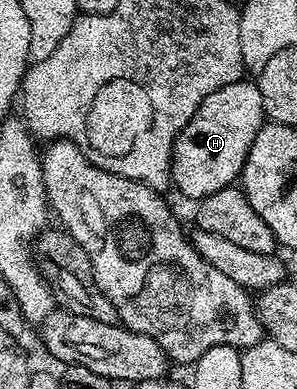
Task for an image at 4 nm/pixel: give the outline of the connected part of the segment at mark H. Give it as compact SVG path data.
M242 80L211 92L175 140L172 185L177 185L178 192L192 200L206 198L234 185L241 177L247 152L266 121L263 96L256 81Z

